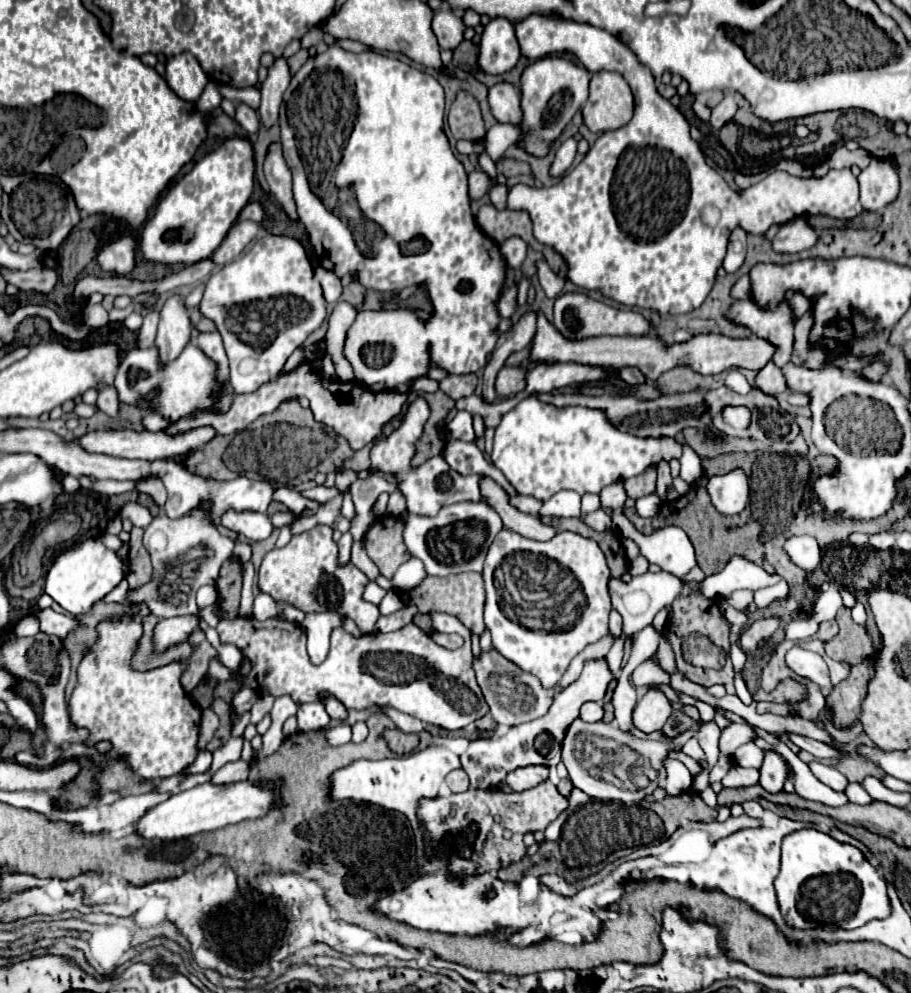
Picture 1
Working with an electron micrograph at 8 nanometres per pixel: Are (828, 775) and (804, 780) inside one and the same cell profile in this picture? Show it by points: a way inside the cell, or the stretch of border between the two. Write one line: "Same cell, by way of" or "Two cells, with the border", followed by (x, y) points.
Two cells, with the border (808, 764), (811, 772), (823, 784), (827, 784), (833, 790), (845, 791)

